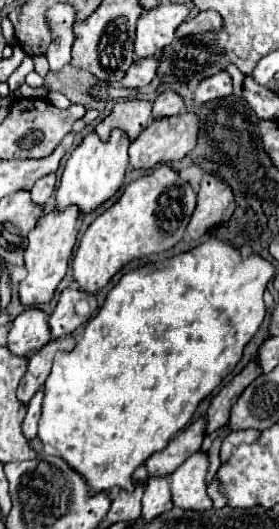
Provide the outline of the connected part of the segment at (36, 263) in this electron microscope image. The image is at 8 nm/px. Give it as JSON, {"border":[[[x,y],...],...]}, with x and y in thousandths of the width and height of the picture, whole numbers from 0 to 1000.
{"border":[[[240,389],[219,397],[190,397],[161,408],[147,408],[140,423],[125,427],[125,435],[104,442],[104,469],[90,476],[90,510],[97,522],[75,529],[68,537],[68,563],[82,575],[118,578],[118,575],[154,575],[176,571],[197,544],[211,541],[211,533],[226,529],[226,522],[240,518],[247,507],[247,488],[262,480],[269,457],[276,457],[276,423],[283,423],[283,393],[276,389]]]}

